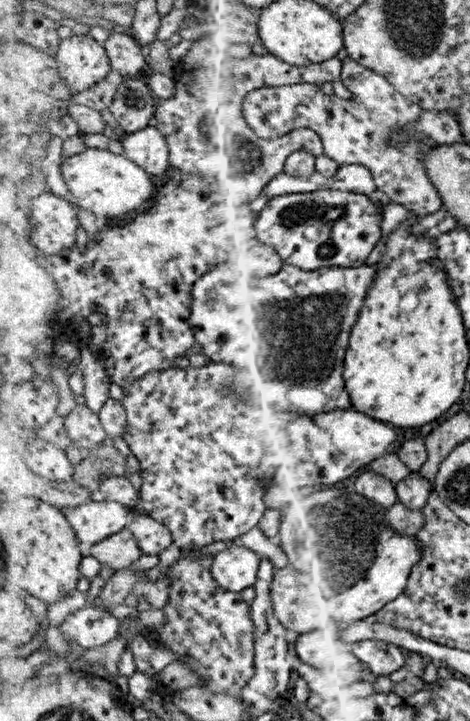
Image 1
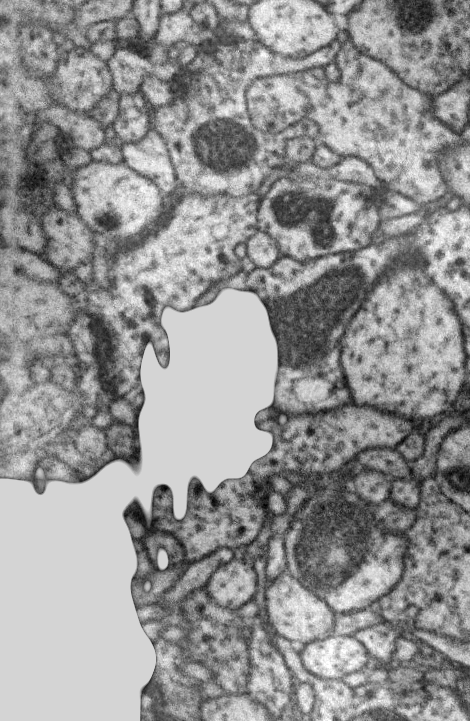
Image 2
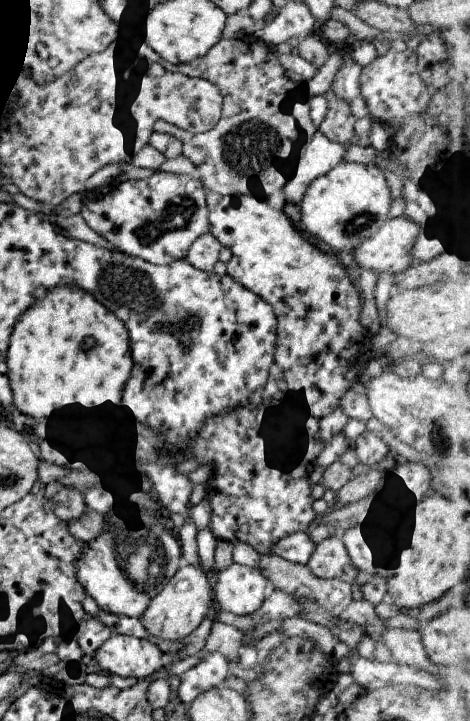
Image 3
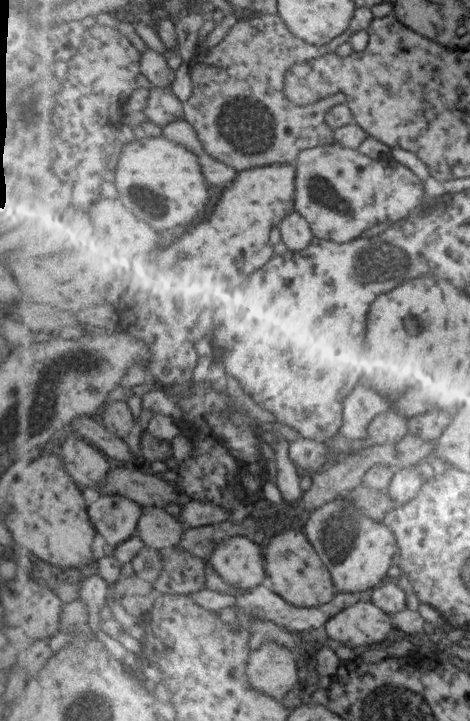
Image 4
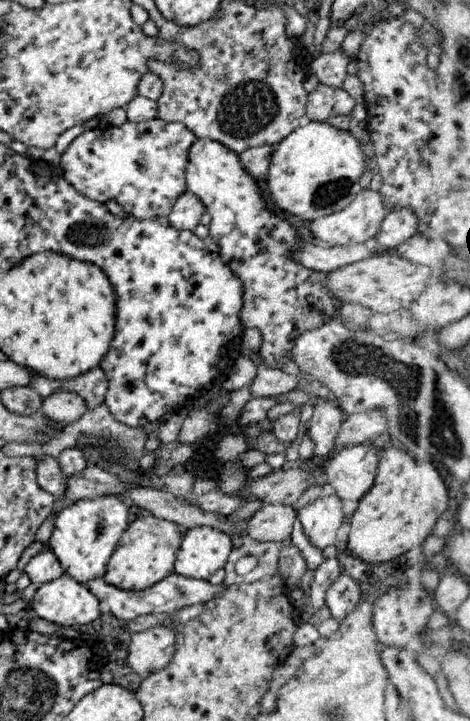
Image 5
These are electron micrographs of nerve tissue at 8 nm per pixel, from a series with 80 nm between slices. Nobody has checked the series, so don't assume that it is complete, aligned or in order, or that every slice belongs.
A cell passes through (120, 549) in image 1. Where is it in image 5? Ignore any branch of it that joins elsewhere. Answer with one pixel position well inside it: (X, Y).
(274, 523)

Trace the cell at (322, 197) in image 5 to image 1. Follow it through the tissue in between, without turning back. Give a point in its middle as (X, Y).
(108, 184)

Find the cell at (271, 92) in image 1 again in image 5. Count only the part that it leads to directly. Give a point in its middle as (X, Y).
(42, 70)

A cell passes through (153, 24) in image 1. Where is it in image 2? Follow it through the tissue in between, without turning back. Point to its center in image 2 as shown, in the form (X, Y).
(146, 10)

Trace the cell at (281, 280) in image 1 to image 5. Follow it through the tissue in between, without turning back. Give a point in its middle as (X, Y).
(177, 324)

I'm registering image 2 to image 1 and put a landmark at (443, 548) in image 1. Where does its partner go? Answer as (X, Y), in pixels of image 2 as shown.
(441, 536)

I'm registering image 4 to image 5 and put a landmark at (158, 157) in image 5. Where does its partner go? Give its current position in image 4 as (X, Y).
(327, 182)

